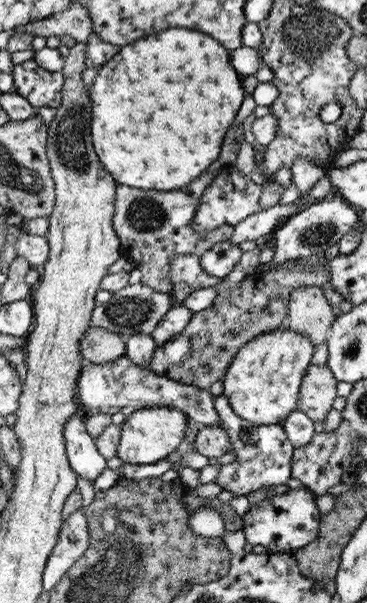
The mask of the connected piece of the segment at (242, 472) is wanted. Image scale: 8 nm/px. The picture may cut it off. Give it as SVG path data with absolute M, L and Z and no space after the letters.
M223 394L214 398L214 406L220 417L219 424L232 437L232 448L236 455L234 462L220 466L215 481L223 490L229 490L234 497L247 496L249 492L258 490L262 486L286 484L291 478L294 446L288 440L283 426L281 424L258 426L240 418L232 411Z

